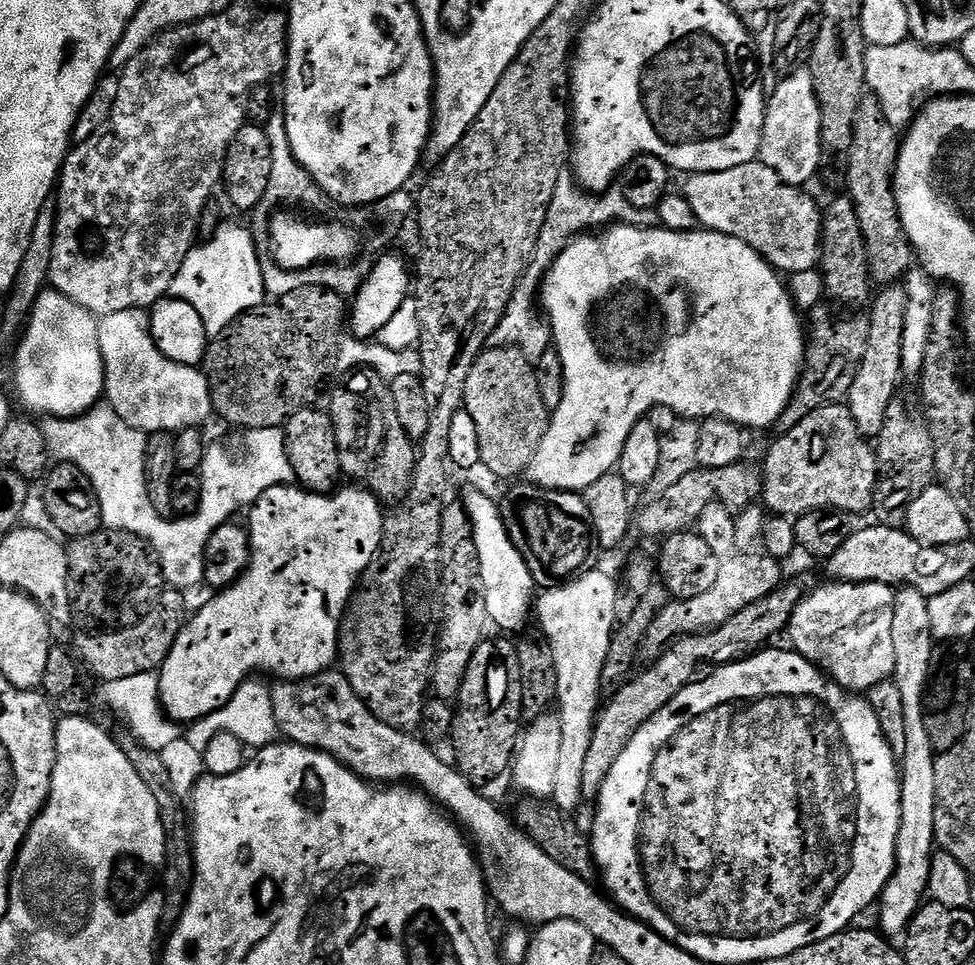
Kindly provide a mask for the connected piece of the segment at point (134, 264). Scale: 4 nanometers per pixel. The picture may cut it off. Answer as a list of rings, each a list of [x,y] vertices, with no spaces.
[[[233,3],[226,12],[196,20],[193,24],[183,24],[180,28],[171,28],[163,32],[150,46],[146,46],[119,73],[118,102],[110,110],[110,118],[86,142],[76,144],[68,153],[58,181],[58,207],[56,209],[56,233],[54,234],[54,254],[50,258],[51,287],[66,294],[78,306],[95,312],[103,318],[131,308],[151,309],[153,304],[165,299],[171,290],[171,283],[182,269],[187,255],[197,243],[196,231],[200,228],[200,219],[204,216],[204,207],[208,199],[221,187],[224,178],[226,150],[234,142],[234,134],[243,128],[248,114],[248,95],[259,84],[272,84],[283,77],[288,66],[288,17],[280,12],[255,12],[248,4]]]

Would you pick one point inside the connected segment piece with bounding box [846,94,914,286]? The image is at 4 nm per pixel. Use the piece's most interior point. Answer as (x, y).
(871, 169)

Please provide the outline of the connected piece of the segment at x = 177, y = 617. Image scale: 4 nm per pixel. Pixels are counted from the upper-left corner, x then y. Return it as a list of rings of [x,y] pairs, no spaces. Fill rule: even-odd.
[[[176,590],[161,591],[156,603],[140,617],[137,624],[105,631],[108,632],[105,636],[100,632],[92,632],[89,636],[78,637],[76,648],[74,647],[75,655],[88,663],[89,670],[100,682],[156,672],[166,662],[176,641],[176,635],[186,623],[184,604],[180,601],[180,596],[181,593]]]

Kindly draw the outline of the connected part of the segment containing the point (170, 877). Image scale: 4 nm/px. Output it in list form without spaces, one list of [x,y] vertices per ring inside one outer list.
[[[133,746],[127,749],[130,762],[134,766],[134,770],[138,770],[138,778],[142,778],[142,782],[146,782],[146,786],[150,786],[150,794],[154,794],[154,802],[158,802],[158,814],[162,818],[162,830],[164,831],[164,870],[162,873],[162,887],[164,889],[164,909],[160,915],[160,927],[164,930],[171,930],[176,927],[176,923],[182,918],[184,908],[188,905],[188,895],[192,889],[192,880],[196,876],[196,855],[194,854],[194,846],[192,845],[192,826],[186,808],[182,805],[181,797],[173,792],[170,782],[170,776],[166,774],[166,766],[162,762],[160,753],[152,752],[141,746]]]

